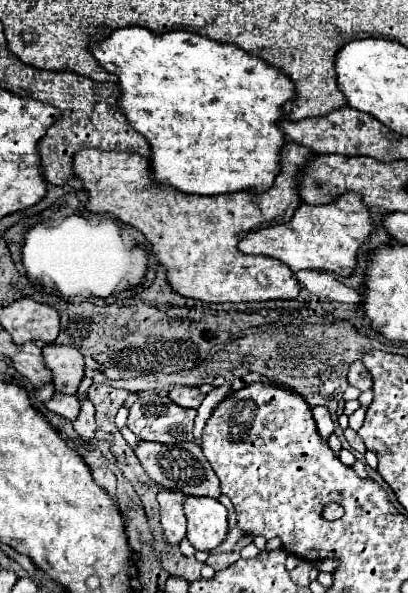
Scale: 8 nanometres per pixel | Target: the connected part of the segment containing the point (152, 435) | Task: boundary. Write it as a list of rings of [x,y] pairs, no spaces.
[[[143,392],[139,400],[129,410],[127,428],[133,430],[133,434],[139,440],[147,442],[161,442],[161,444],[177,444],[177,442],[189,442],[193,440],[193,420],[197,416],[197,410],[181,408],[173,404],[167,396],[159,396],[155,392]]]

